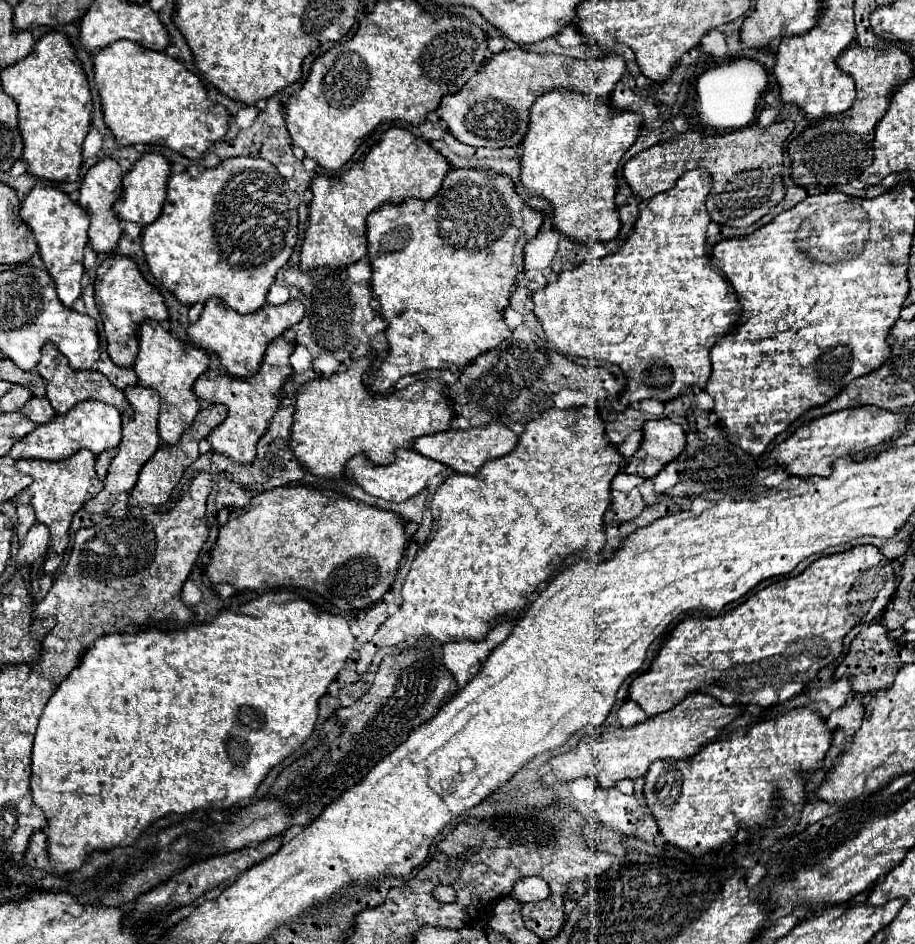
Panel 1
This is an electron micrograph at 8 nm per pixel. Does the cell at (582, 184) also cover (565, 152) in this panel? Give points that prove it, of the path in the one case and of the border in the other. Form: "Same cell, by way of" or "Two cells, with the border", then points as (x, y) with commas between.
Same cell, by way of (575, 166)

